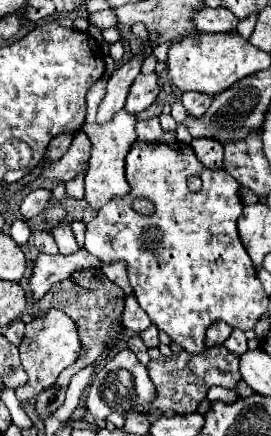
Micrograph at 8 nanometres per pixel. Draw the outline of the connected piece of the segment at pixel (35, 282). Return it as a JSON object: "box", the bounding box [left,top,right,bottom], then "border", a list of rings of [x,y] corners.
{"box":[30,248,100,300],"border":[[[80,248],[74,254],[56,254],[56,256],[48,256],[48,254],[38,254],[34,260],[34,274],[30,278],[30,288],[34,292],[34,300],[40,300],[52,284],[62,282],[64,278],[72,276],[72,272],[80,270],[80,268],[100,268],[100,260],[96,260],[96,256],[92,256],[88,250]]]}

